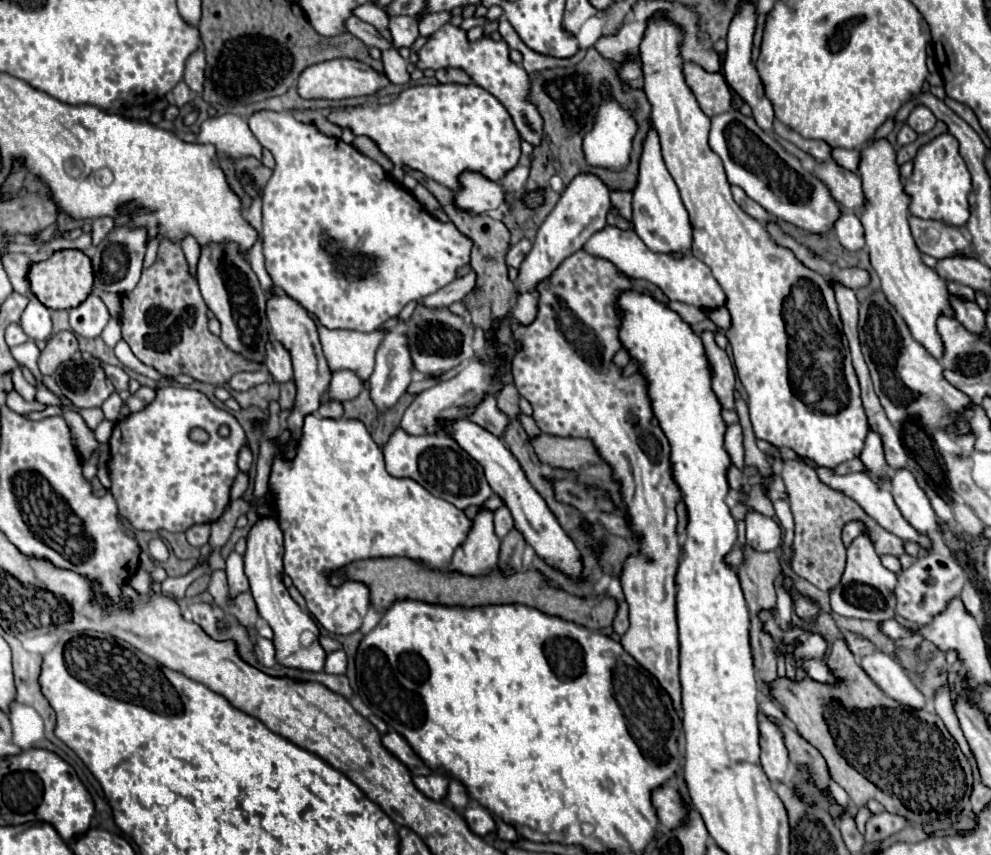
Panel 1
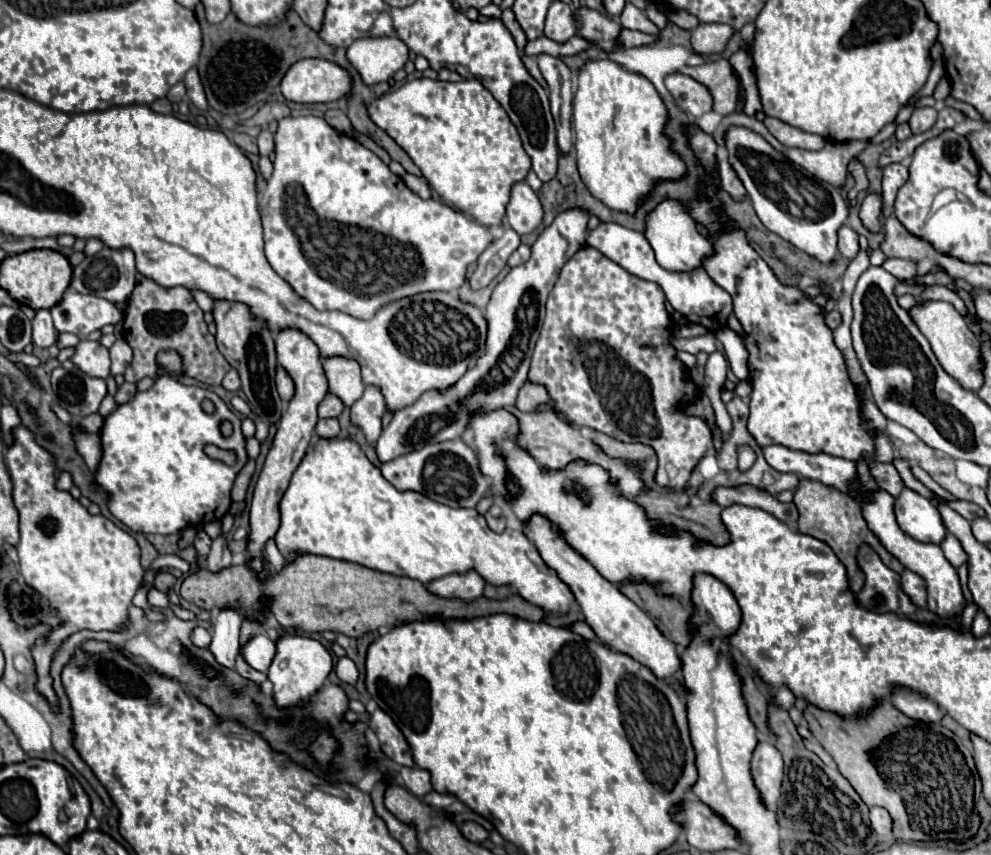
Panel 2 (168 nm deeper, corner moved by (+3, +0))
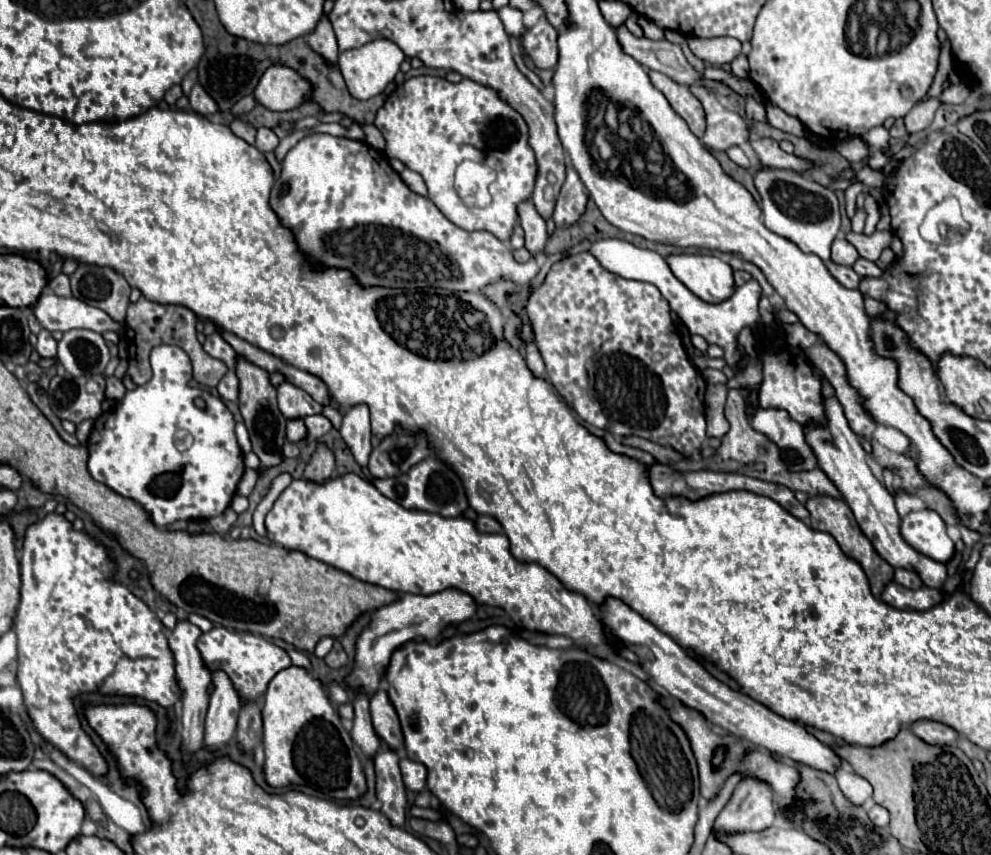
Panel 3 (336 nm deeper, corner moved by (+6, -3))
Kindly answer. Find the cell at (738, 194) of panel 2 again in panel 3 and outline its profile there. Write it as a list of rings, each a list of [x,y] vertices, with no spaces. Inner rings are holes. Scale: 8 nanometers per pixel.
[[[730,147],[726,153],[728,153],[730,161],[734,161],[736,165],[740,165],[740,167],[744,167],[744,169],[748,169],[748,167],[750,167],[750,161],[748,161],[748,157],[742,153],[742,149],[740,149],[740,147]]]

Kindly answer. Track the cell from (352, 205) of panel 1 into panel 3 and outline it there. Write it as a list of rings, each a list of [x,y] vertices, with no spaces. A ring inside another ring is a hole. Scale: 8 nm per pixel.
[[[308,135],[304,139],[300,139],[284,157],[282,161],[282,171],[280,177],[276,179],[276,183],[272,185],[270,191],[270,209],[276,213],[278,221],[282,223],[282,227],[290,229],[294,235],[294,241],[298,245],[298,251],[306,257],[306,261],[316,269],[316,271],[324,271],[324,269],[348,269],[354,279],[358,281],[360,287],[388,287],[388,289],[426,289],[426,287],[440,287],[440,289],[448,289],[448,291],[480,291],[484,285],[498,281],[500,277],[512,279],[516,285],[526,285],[530,283],[536,273],[538,273],[538,265],[534,259],[530,259],[528,263],[518,263],[512,257],[512,251],[492,233],[488,231],[466,231],[460,229],[458,225],[454,225],[450,219],[446,219],[440,209],[426,197],[420,197],[416,193],[412,193],[406,183],[400,179],[400,175],[388,165],[386,157],[382,153],[378,153],[376,149],[372,149],[370,145],[362,143],[362,141],[352,141],[352,139],[344,139],[344,137],[332,137],[332,135]]]

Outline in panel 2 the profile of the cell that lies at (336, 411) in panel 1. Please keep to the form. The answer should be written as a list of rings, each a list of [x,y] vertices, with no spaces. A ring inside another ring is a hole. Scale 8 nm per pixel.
[[[319,420],[315,428],[315,438],[333,440],[339,436],[339,422],[337,420]]]

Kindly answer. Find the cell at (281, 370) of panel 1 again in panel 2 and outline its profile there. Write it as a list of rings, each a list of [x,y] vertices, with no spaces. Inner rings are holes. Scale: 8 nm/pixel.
[[[277,368],[277,376],[275,376],[275,382],[277,382],[277,390],[279,390],[279,396],[289,402],[295,394],[295,384],[291,380],[291,376],[283,370],[283,368]]]

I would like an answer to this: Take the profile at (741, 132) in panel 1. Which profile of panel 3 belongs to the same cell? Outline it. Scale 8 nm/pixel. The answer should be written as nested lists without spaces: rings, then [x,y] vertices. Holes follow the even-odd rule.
[[[762,167],[756,171],[754,175],[754,187],[760,195],[760,207],[762,207],[762,217],[764,217],[764,225],[776,233],[782,235],[786,239],[790,239],[792,243],[796,243],[804,253],[814,253],[818,255],[824,265],[828,267],[830,275],[836,277],[844,287],[858,287],[860,277],[854,273],[852,267],[846,265],[838,265],[832,261],[830,257],[830,245],[836,239],[838,231],[840,231],[840,203],[838,197],[832,189],[796,173],[790,169],[768,169]]]

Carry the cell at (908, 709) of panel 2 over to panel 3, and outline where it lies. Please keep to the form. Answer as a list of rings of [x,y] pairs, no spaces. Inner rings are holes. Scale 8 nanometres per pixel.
[[[918,719],[910,723],[910,731],[932,745],[948,745],[958,739],[958,733],[952,727],[930,719]]]

